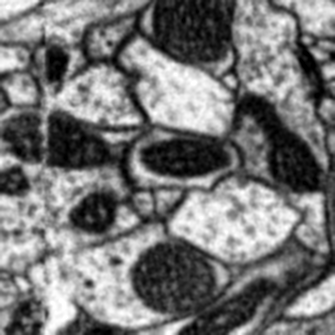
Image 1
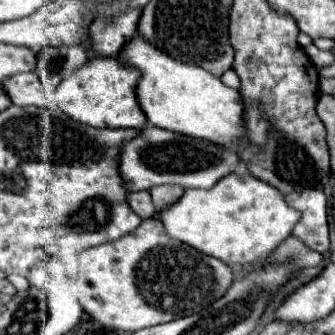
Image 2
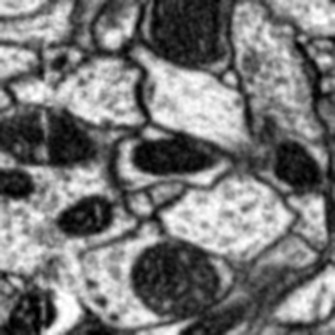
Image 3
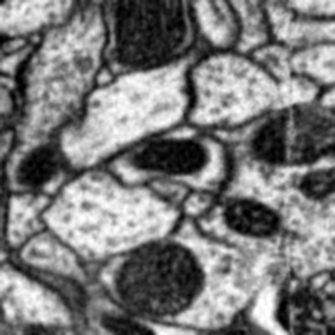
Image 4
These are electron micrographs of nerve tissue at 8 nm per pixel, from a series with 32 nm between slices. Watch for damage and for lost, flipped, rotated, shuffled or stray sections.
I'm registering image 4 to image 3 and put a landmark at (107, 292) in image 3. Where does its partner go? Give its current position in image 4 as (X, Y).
(227, 292)

